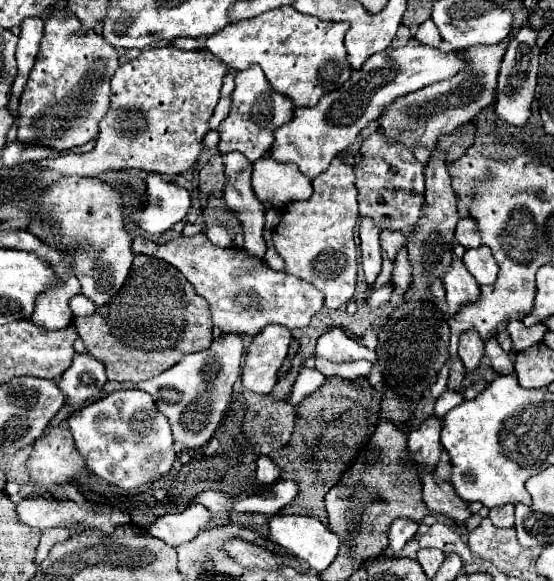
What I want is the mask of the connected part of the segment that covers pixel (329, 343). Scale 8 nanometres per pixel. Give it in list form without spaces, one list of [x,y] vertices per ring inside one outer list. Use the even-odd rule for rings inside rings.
[[[330,329],[318,339],[315,356],[305,361],[309,368],[315,368],[315,357],[326,357],[330,361],[356,361],[356,359],[368,359],[376,361],[376,353],[368,347],[360,345],[358,341],[350,339],[342,329]]]

